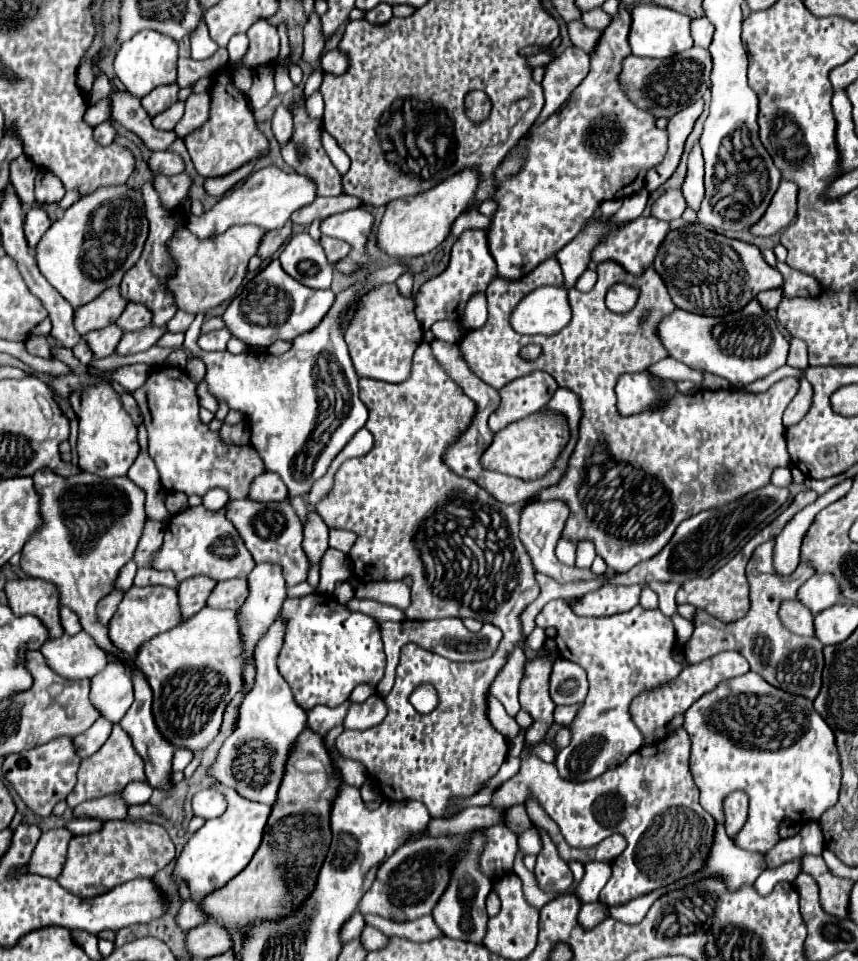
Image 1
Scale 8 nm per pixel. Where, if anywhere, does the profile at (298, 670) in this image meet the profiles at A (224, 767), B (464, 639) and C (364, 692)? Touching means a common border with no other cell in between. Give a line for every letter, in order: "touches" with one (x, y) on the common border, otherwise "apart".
A: touches (279, 670)
B: touches (385, 655)
C: touches (359, 685)

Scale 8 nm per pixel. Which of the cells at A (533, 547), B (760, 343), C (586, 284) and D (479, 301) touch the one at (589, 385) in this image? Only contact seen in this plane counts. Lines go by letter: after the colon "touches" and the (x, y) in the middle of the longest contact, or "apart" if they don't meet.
A: touches (565, 503)
B: touches (657, 334)
C: touches (592, 287)
D: touches (487, 313)

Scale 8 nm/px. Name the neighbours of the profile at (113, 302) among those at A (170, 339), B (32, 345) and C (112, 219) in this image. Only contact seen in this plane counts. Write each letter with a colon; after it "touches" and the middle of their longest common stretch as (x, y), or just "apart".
A: apart
B: apart
C: touches (97, 296)

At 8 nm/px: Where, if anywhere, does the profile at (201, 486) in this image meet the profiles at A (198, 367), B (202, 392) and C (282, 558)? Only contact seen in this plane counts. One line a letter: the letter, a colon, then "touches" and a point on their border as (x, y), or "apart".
A: touches (189, 377)
B: touches (197, 397)
C: touches (239, 499)

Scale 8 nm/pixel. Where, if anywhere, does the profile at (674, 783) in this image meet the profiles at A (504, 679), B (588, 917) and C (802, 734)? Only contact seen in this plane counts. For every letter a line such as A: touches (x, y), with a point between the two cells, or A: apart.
A: touches (518, 686)
B: touches (602, 903)
C: touches (692, 776)

